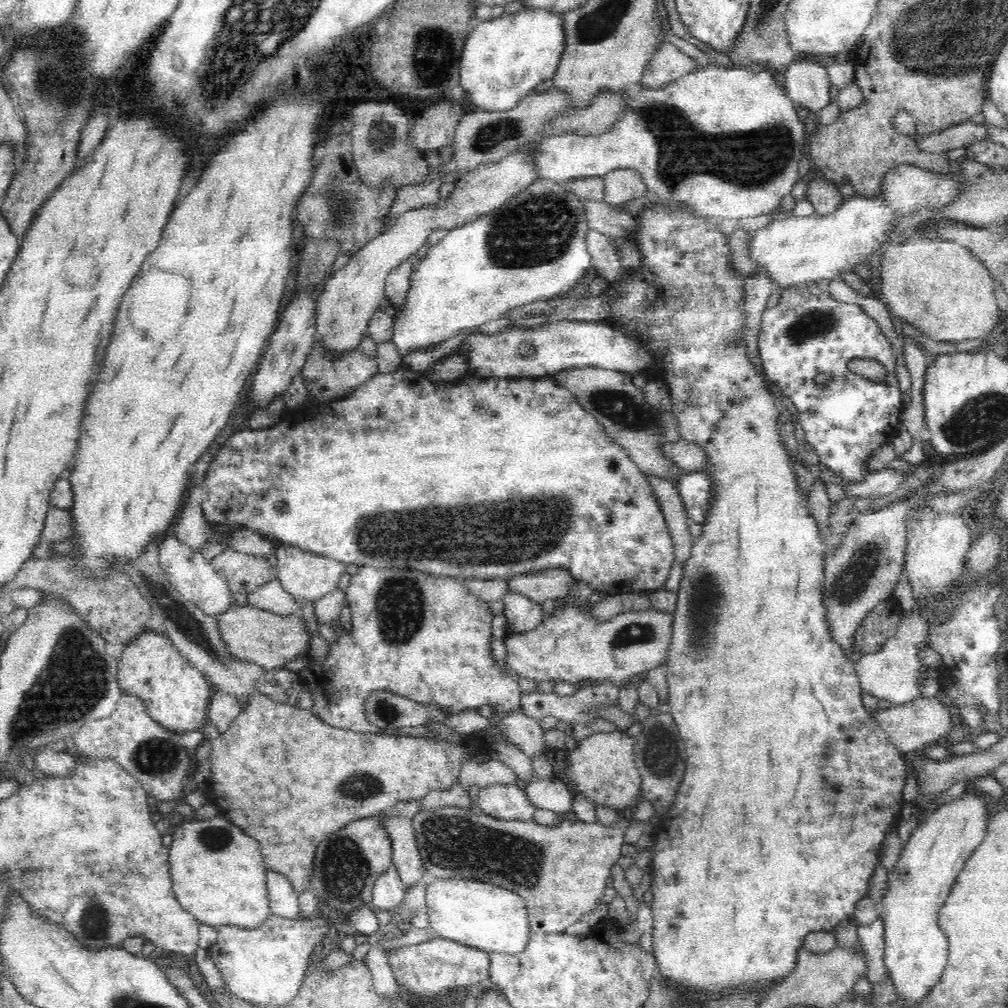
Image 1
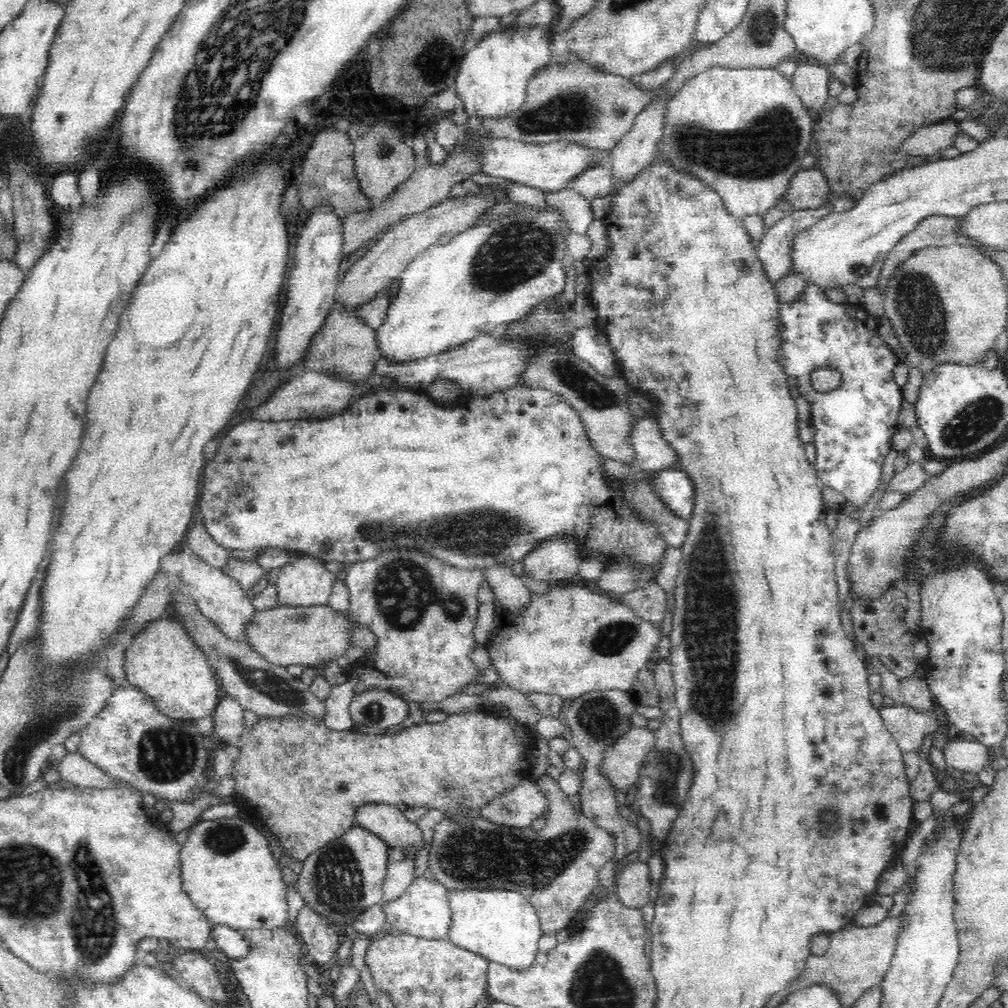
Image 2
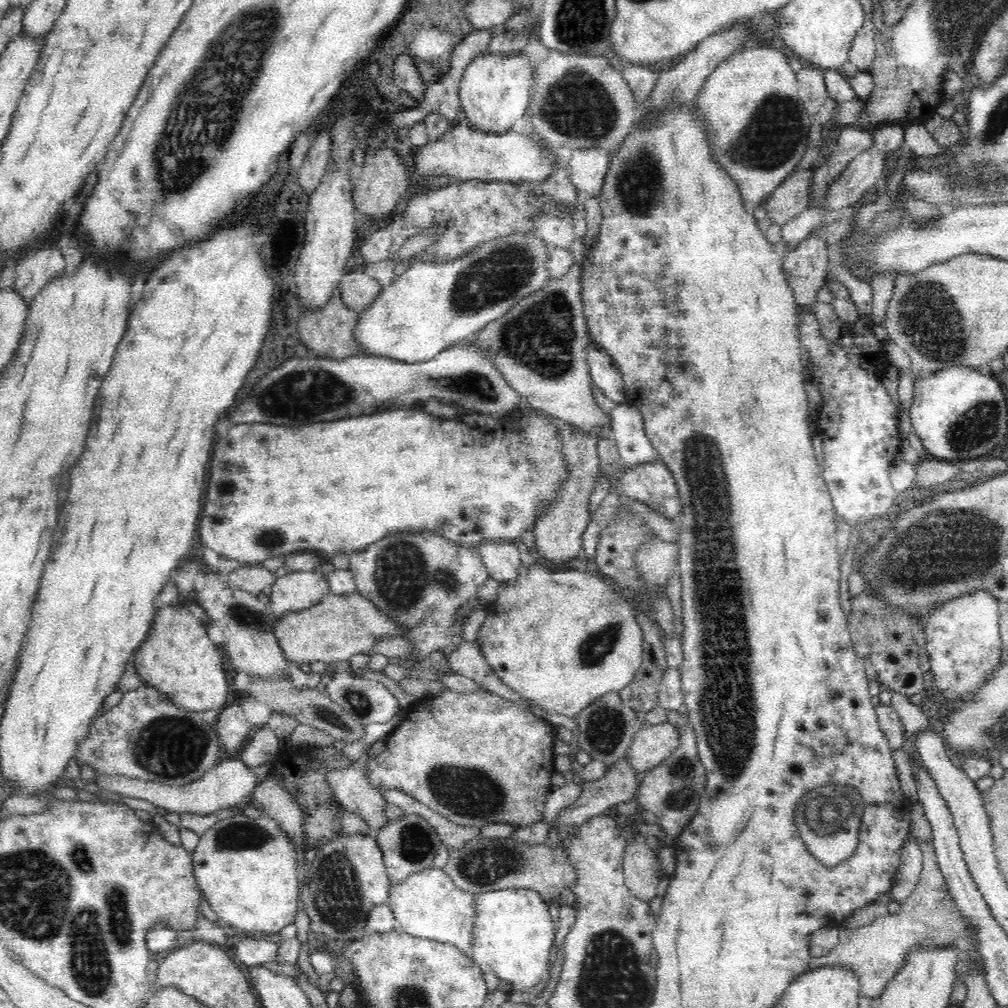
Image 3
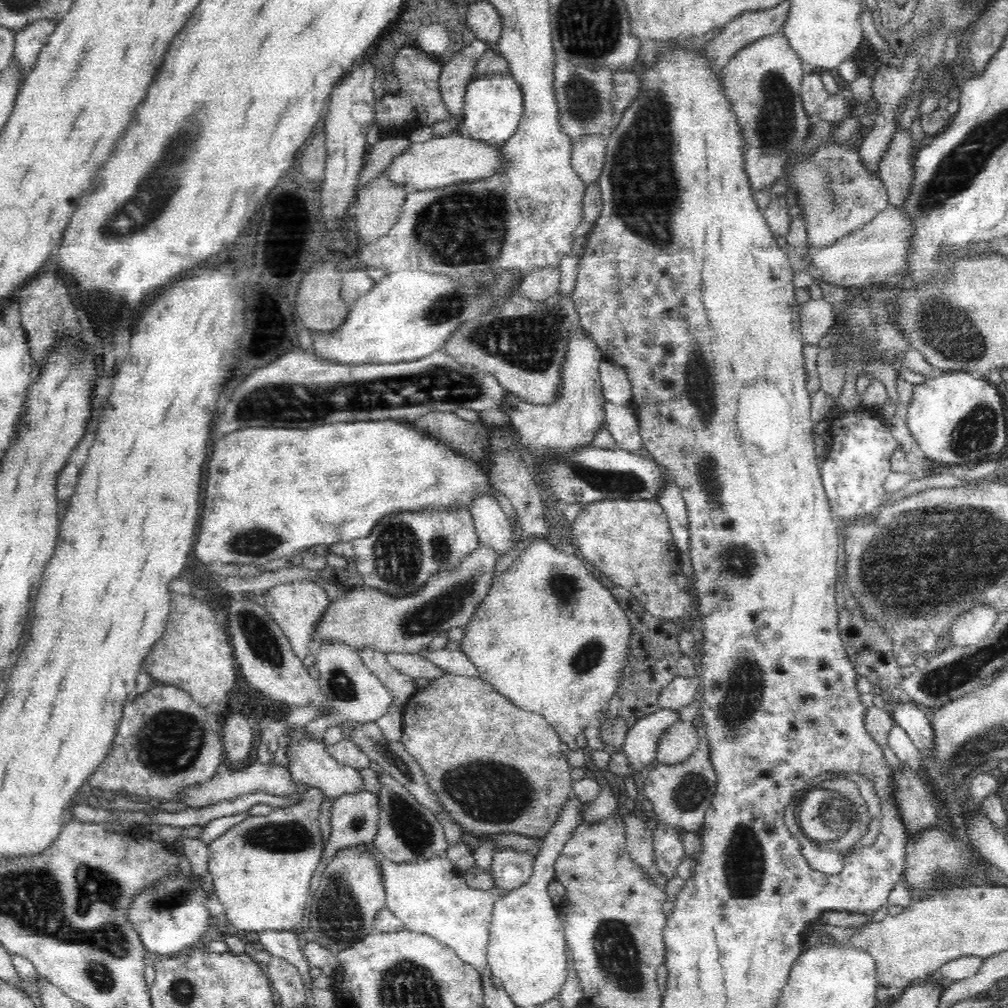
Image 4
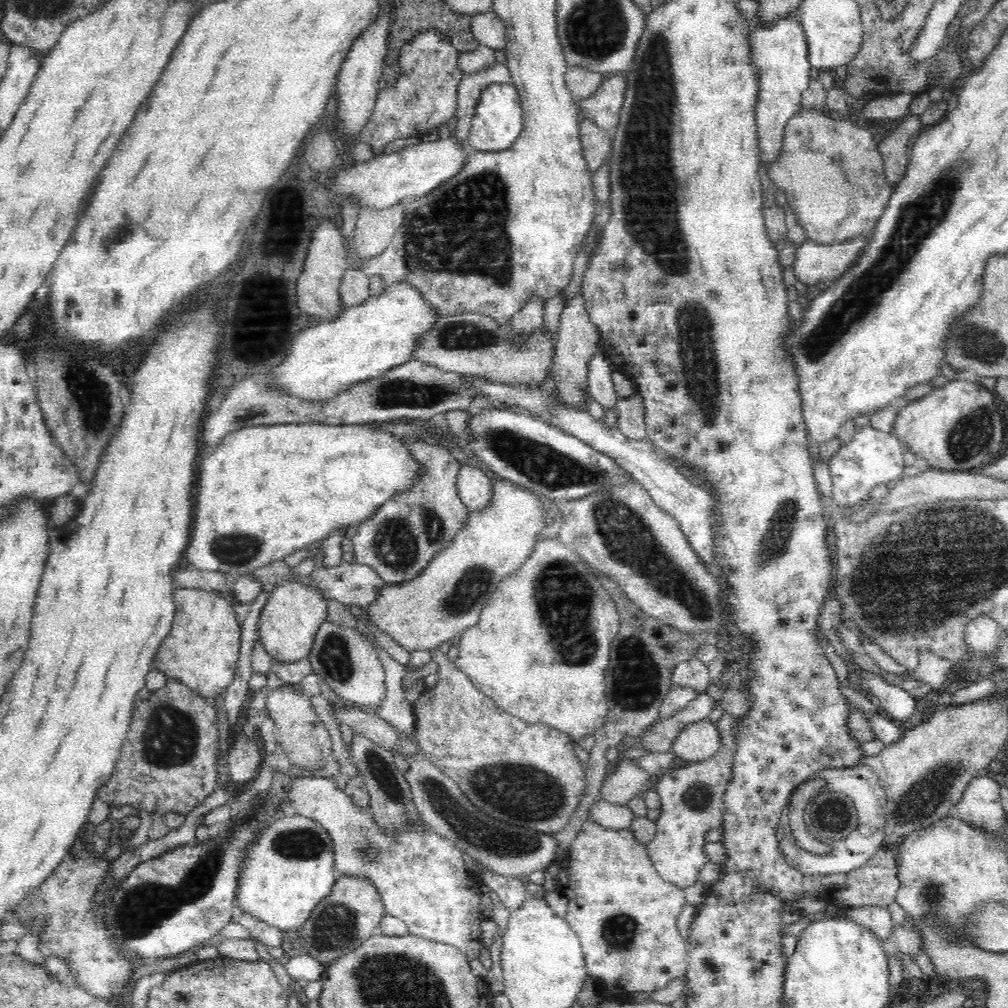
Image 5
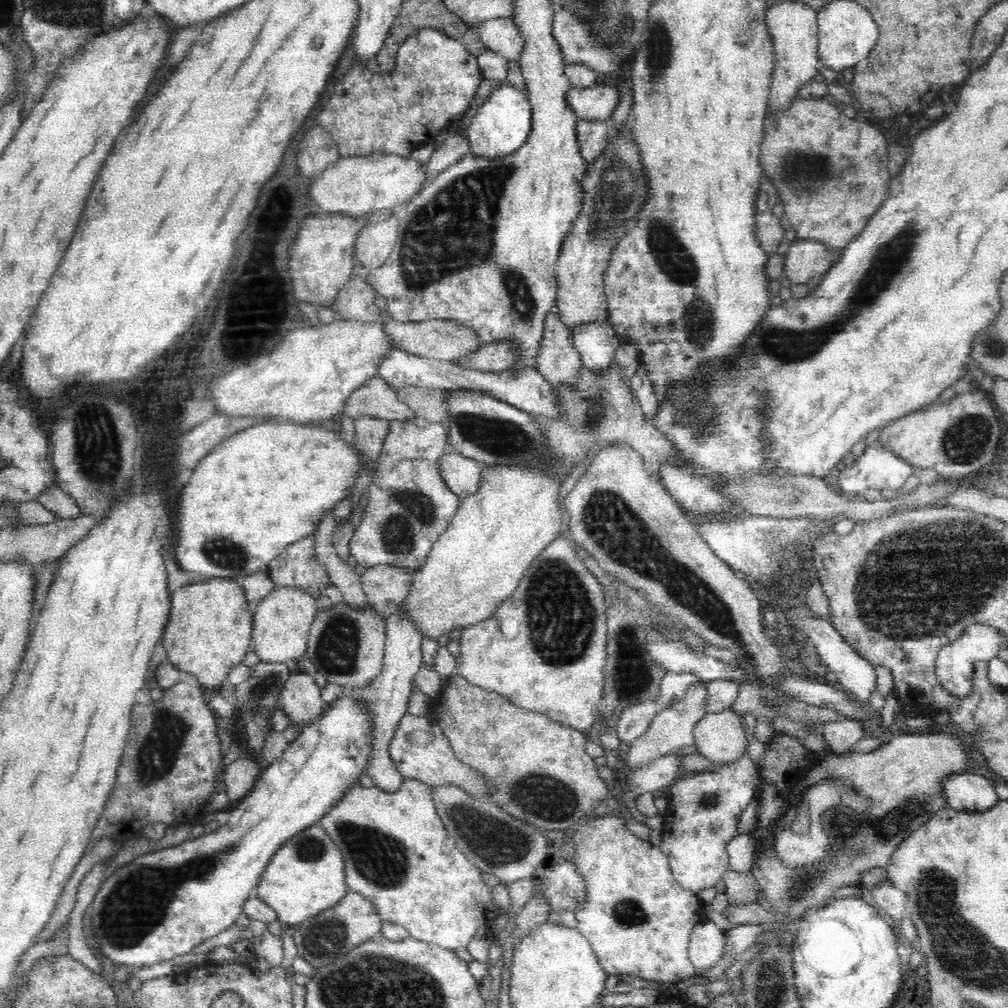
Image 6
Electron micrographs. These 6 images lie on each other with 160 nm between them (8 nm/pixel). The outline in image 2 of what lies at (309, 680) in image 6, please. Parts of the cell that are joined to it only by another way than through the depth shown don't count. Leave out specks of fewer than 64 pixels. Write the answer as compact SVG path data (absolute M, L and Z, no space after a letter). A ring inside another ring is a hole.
M366 805L359 809L356 814L356 825L360 825L386 842L391 849L400 852L409 852L411 856L417 856L426 846L426 838L422 835L420 826L410 821L402 811L392 805Z

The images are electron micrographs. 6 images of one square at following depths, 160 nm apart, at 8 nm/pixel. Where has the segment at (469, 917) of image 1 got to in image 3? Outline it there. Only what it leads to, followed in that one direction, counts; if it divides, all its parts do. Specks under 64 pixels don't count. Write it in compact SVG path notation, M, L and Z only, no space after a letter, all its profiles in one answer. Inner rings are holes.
M525 888L484 891L473 895L473 923L471 926L471 941L469 954L476 964L489 965L493 974L508 981L516 990L529 992L540 984L543 975L548 970L549 962L553 960L552 945L556 929L551 919L547 904L540 895Z

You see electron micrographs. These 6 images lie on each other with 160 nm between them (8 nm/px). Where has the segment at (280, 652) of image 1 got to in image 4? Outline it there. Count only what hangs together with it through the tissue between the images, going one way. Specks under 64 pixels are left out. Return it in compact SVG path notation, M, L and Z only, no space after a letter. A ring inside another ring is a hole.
M480 544L480 548L466 558L458 571L440 573L415 596L400 600L364 586L360 590L339 594L314 624L312 652L334 644L347 646L358 653L368 648L382 653L416 653L422 647L428 647L438 634L469 624L488 596L498 559L495 552Z

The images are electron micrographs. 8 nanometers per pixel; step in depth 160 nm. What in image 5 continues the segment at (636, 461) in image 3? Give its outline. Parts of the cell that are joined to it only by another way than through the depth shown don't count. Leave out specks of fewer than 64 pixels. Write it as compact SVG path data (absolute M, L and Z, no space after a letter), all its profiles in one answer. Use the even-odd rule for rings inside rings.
M603 352L595 354L590 370L588 370L588 383L590 383L591 398L606 410L616 410L618 397L611 381L612 363L608 361Z

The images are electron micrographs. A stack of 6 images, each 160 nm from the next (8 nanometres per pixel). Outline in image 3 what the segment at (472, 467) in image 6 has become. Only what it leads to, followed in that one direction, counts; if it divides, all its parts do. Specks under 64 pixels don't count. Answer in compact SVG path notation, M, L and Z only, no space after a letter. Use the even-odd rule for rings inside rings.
M482 542L479 552L484 567L494 582L498 582L500 587L517 584L523 563L515 544Z

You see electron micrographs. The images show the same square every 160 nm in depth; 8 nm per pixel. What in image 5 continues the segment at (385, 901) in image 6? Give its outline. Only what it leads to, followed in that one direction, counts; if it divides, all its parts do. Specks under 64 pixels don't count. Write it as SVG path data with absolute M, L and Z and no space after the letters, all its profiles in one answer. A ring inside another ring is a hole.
M334 774L288 780L283 786L282 814L303 814L323 824L334 843L334 876L360 875L370 879L382 897L385 914L403 920L410 934L451 944L476 960L480 958L480 950L486 950L482 937L484 917L479 903L480 882L467 871L462 858L464 852L448 839L434 834L426 823L422 826L410 824L391 838L374 822L370 810L360 810L351 803L349 796L336 783Z

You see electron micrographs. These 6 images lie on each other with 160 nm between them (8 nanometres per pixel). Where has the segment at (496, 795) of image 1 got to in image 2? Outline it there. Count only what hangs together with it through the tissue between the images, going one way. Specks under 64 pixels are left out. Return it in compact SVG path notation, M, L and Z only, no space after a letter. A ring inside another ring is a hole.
M526 776L515 787L490 799L480 814L502 826L530 828L537 816L546 815L548 806L545 794Z

